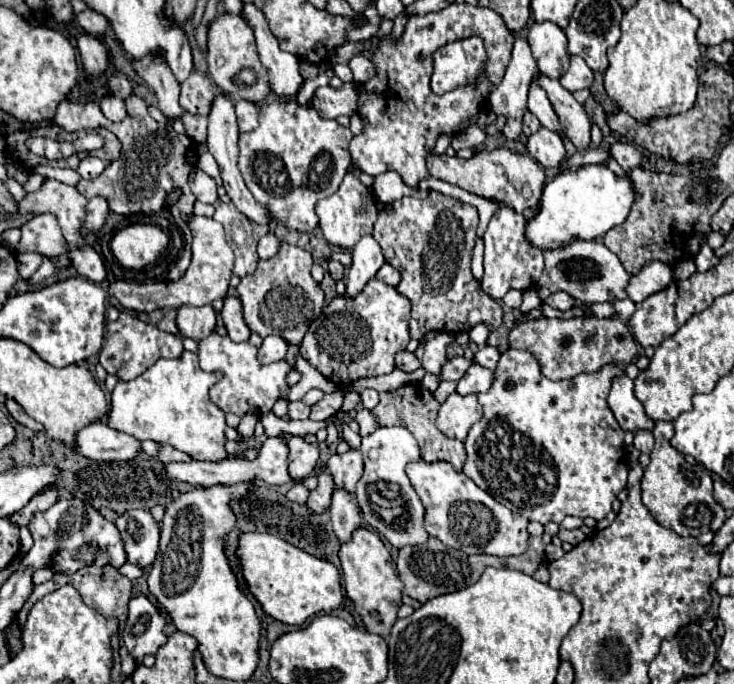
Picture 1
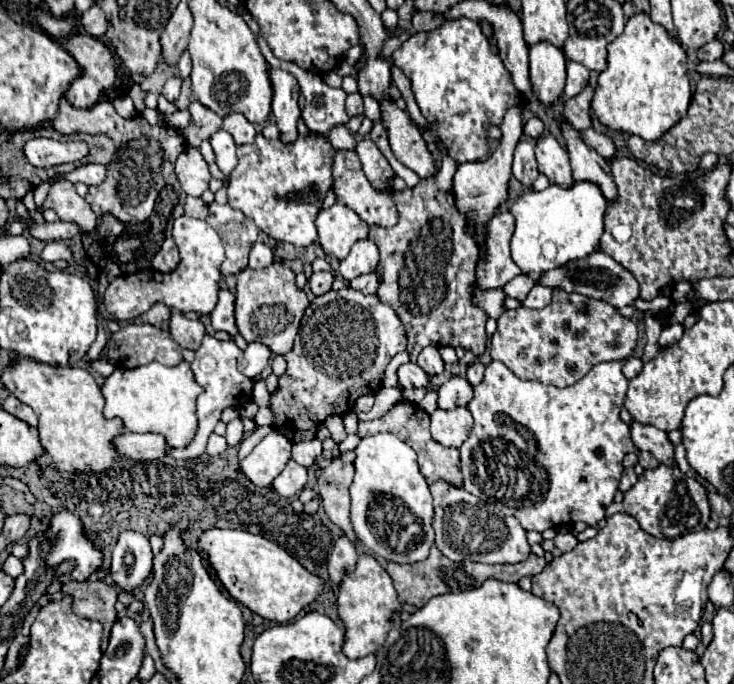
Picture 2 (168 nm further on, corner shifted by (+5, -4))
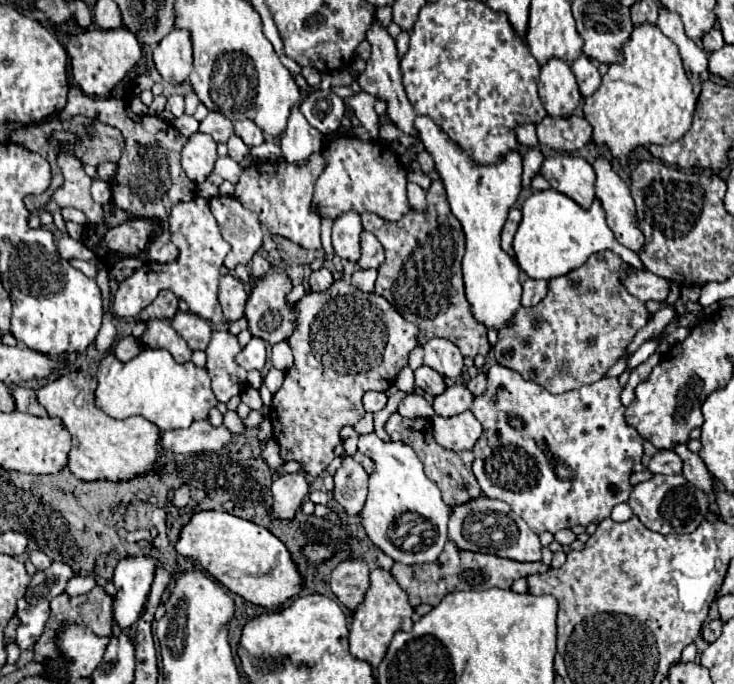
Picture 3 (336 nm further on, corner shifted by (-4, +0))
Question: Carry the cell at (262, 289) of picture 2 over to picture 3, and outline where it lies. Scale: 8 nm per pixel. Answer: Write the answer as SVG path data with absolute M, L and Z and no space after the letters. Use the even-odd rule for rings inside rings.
M271 270L269 274L255 280L255 286L253 286L247 306L245 306L245 318L249 322L249 330L253 336L257 336L269 344L289 340L289 336L297 328L297 310L295 310L295 306L289 306L289 302L287 302L287 294L291 292L291 288L293 288L291 278L283 270Z

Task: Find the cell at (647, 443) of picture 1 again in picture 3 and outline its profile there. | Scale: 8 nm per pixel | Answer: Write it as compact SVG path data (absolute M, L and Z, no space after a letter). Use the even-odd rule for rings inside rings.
M659 450L649 462L649 470L653 474L675 474L675 472L681 472L681 466L683 462L671 450Z

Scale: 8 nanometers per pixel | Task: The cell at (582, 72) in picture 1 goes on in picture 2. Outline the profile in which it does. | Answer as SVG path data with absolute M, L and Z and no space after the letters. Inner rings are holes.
M568 60L566 72L568 72L568 80L566 80L564 96L566 96L566 98L572 98L572 96L580 94L580 92L584 90L584 86L588 84L588 70L586 70L582 64Z

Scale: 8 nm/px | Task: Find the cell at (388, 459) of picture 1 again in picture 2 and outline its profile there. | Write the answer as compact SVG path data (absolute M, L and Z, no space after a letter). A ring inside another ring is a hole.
M390 432L362 438L354 452L356 476L350 486L350 522L356 536L374 554L396 564L426 560L434 546L434 508L428 484L418 470L416 452Z

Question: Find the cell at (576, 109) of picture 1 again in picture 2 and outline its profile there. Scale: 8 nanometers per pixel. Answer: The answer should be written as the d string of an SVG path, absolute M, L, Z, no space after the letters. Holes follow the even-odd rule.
M562 122L560 128L568 142L568 154L570 154L570 162L572 162L574 180L590 180L592 184L598 184L598 188L602 188L602 194L606 196L606 200L614 202L614 196L618 196L618 192L616 192L616 184L612 178L608 160L602 158L596 150L588 148L582 142L580 132L574 130L570 122Z

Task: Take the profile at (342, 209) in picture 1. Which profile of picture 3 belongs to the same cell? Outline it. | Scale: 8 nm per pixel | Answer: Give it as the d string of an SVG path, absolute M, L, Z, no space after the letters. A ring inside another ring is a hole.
M343 212L333 222L333 248L339 258L347 258L349 262L359 260L359 236L363 232L361 214L359 212Z

